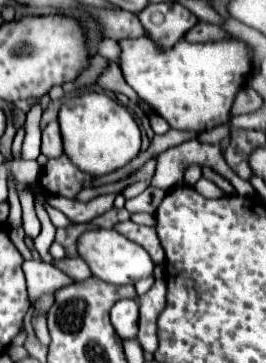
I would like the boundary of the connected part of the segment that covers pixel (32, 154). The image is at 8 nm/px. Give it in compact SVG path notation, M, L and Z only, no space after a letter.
M30 110L26 118L26 136L22 146L22 158L24 160L36 160L40 155L40 114L42 110Z

